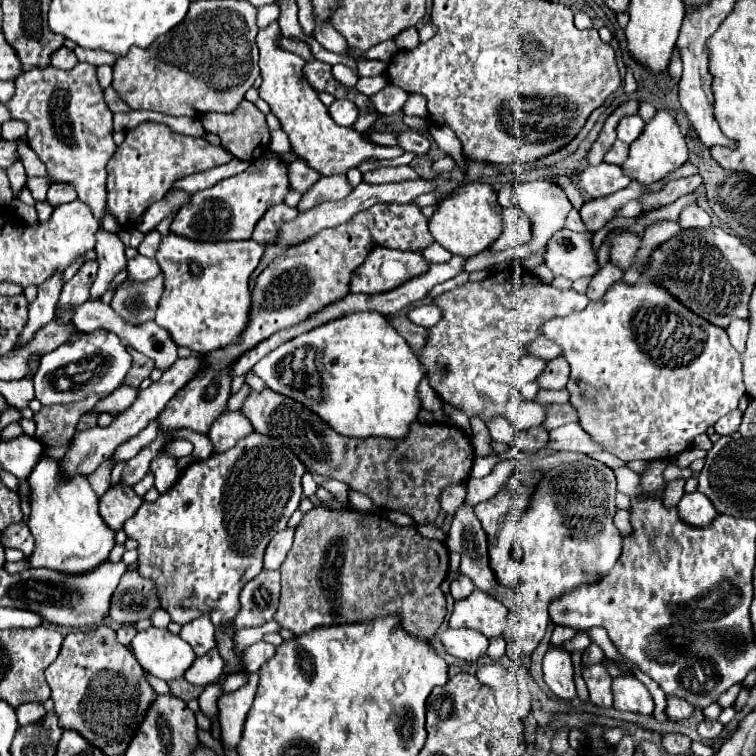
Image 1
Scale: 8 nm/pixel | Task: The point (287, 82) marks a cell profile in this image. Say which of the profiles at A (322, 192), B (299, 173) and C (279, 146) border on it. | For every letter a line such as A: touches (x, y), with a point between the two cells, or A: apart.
A: touches (333, 174)
B: touches (308, 164)
C: touches (288, 139)

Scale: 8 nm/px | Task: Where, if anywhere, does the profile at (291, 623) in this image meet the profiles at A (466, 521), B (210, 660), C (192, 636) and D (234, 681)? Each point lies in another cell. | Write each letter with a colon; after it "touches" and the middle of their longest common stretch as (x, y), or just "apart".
A: touches (447, 546)
B: apart
C: apart
D: apart

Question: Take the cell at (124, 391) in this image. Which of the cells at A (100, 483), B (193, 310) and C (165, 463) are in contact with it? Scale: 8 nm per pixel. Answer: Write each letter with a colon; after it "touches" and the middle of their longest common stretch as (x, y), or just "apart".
A: apart
B: apart
C: apart

